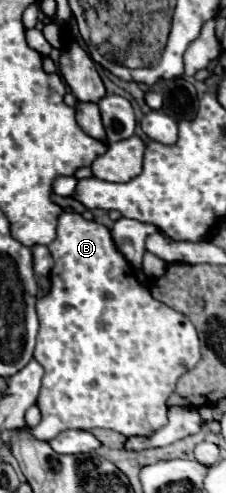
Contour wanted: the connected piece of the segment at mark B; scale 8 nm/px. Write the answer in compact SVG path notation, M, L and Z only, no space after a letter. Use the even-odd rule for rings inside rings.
M63 212L59 216L59 224L57 224L57 238L49 244L51 256L55 260L55 266L49 274L51 278L51 290L47 296L37 300L37 316L39 316L39 334L37 334L37 346L35 346L35 360L45 368L45 376L43 376L43 386L41 386L41 394L37 398L37 406L43 414L43 420L39 426L31 428L31 434L37 440L53 440L59 432L69 430L69 428L79 428L79 430L89 430L89 428L109 428L109 430L117 430L123 432L125 436L151 436L155 434L159 428L163 428L167 424L167 398L171 396L177 378L195 368L195 364L201 358L201 342L197 336L195 326L191 324L191 320L187 316L183 316L181 312L165 306L163 302L155 300L149 290L145 290L137 278L135 272L131 268L131 264L127 264L127 260L123 260L123 256L119 256L119 250L115 248L113 240L111 240L111 232L103 226L97 224L95 220L85 220L81 214L77 212Z

